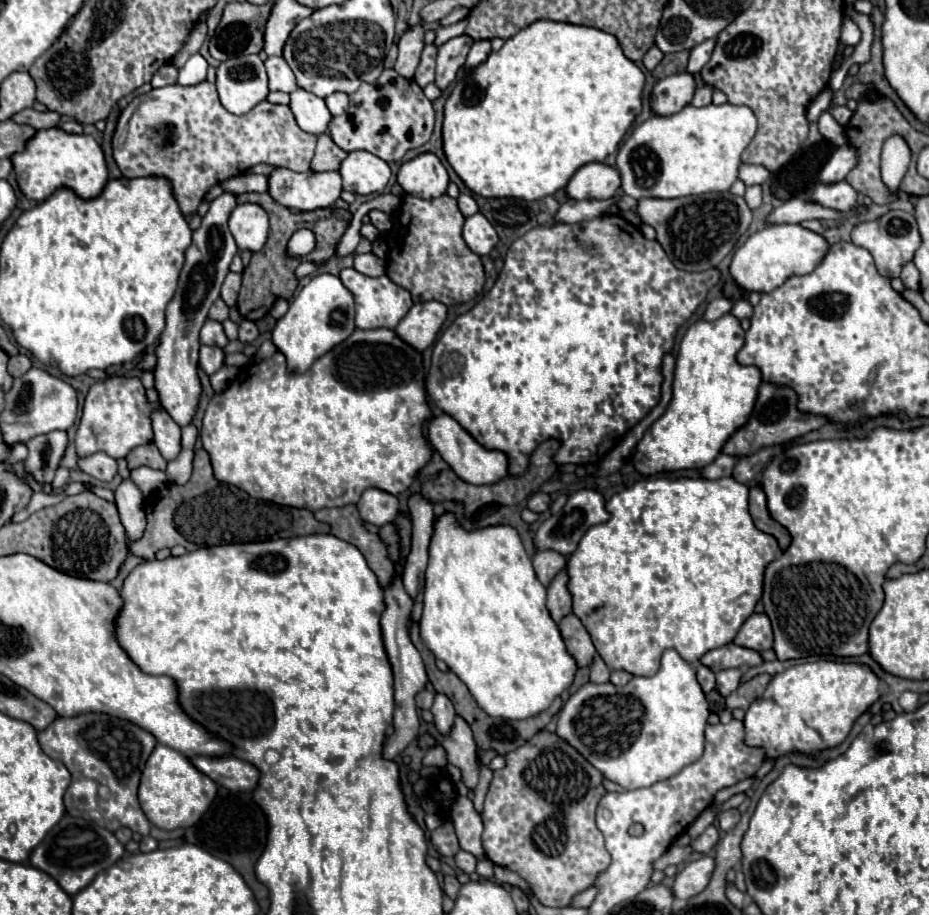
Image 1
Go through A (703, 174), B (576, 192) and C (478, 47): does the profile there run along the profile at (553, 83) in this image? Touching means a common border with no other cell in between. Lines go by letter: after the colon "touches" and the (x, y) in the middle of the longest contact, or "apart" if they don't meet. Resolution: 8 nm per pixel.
A: touches (621, 142)
B: touches (580, 167)
C: touches (485, 60)

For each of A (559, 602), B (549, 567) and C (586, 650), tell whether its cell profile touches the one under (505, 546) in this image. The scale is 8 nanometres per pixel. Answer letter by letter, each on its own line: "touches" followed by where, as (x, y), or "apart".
A: touches (548, 609)
B: touches (536, 575)
C: touches (566, 647)

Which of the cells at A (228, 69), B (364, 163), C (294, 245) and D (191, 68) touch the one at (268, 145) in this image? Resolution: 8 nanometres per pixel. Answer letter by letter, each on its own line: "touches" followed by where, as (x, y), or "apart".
A: touches (232, 112)
B: apart
C: apart
D: touches (191, 85)

